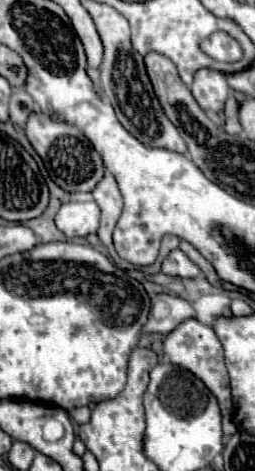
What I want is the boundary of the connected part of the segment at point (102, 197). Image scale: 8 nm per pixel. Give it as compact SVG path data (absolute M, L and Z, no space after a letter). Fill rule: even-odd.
M104 173L102 181L96 185L96 189L92 191L92 197L94 201L98 203L100 211L102 211L102 219L100 219L100 229L98 229L98 237L102 241L102 245L108 249L110 257L114 259L114 263L120 267L120 269L138 269L130 263L126 263L124 259L118 257L116 249L114 249L114 243L112 243L112 231L114 231L114 225L118 223L120 219L120 213L122 213L122 195L118 191L118 185L114 181L114 175L110 173Z

